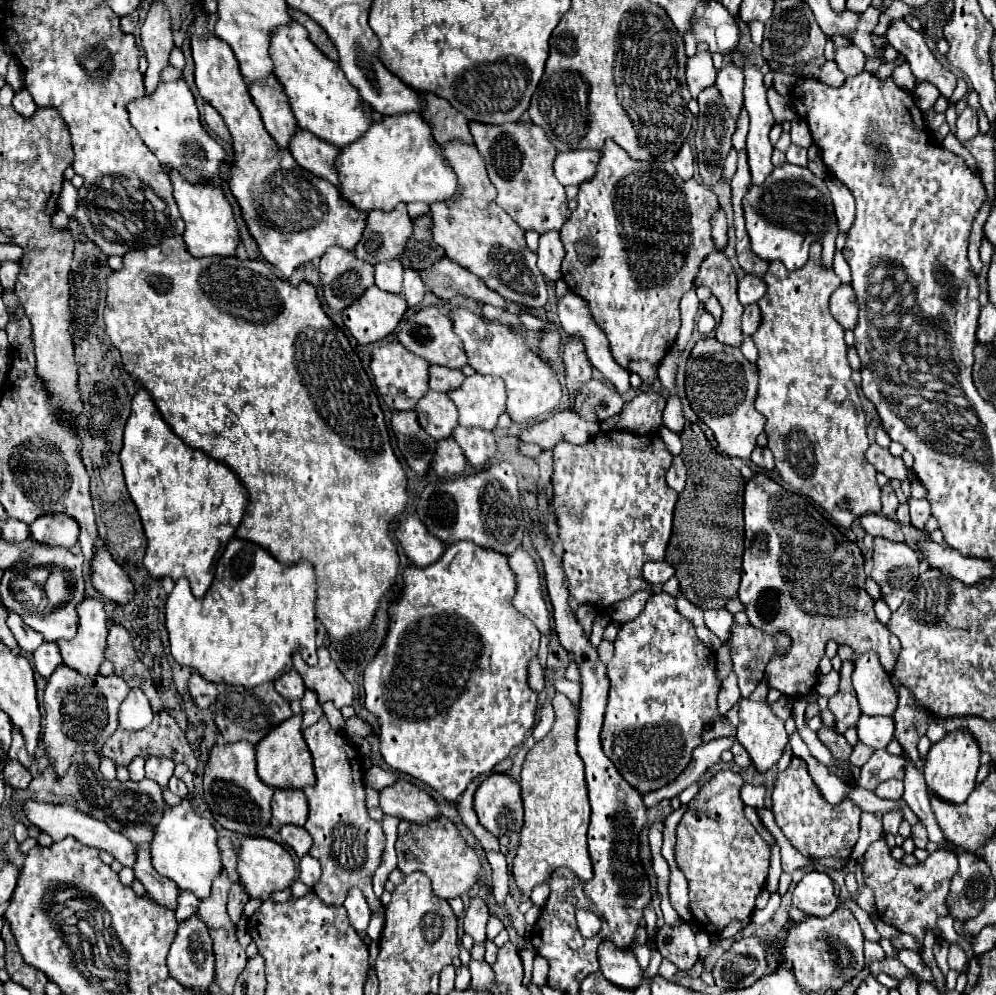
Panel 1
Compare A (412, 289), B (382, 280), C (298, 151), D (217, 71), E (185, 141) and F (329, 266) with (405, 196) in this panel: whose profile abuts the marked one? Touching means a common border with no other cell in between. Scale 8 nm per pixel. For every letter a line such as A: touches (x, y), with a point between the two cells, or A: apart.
A: apart
B: apart
C: touches (335, 169)
D: touches (348, 202)
E: apart
F: apart

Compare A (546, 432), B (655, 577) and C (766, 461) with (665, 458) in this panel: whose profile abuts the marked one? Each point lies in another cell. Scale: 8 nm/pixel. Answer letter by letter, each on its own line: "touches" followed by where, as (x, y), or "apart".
A: touches (575, 443)
B: touches (642, 576)
C: apart

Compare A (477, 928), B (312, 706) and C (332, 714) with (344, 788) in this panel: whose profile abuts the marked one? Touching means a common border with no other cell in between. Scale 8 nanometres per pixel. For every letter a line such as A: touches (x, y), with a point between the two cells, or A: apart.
A: apart
B: touches (313, 723)
C: touches (330, 724)

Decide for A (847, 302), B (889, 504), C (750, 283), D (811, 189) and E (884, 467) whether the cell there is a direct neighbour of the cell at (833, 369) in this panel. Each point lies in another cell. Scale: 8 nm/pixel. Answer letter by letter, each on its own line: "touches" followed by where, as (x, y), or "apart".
A: touches (830, 310)
B: touches (880, 501)
C: touches (765, 291)
D: touches (799, 267)
E: touches (868, 462)

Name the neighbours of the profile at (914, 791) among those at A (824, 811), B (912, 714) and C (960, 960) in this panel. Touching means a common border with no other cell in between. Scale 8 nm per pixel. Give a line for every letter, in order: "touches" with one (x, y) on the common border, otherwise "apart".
A: apart
B: touches (912, 762)
C: apart

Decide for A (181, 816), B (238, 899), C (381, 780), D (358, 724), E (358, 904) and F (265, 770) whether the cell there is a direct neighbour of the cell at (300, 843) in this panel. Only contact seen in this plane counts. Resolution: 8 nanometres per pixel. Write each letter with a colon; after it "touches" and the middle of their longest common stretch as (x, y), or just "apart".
A: apart
B: apart
C: apart
D: apart
E: apart
F: apart

